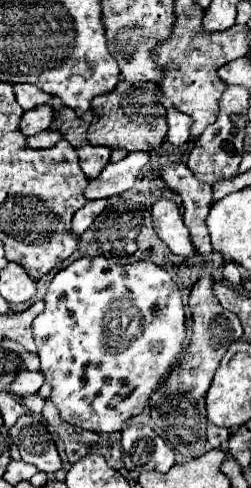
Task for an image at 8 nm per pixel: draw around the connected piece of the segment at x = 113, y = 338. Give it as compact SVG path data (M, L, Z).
M82 257L82 259L76 259L66 269L58 271L54 275L54 279L52 279L48 291L46 291L44 303L46 303L46 307L34 319L32 327L34 327L34 339L36 339L36 347L38 347L38 357L40 357L40 363L42 363L42 373L46 377L46 381L52 385L50 401L58 407L62 419L72 423L72 425L76 425L76 427L96 431L96 433L120 431L130 417L138 415L146 407L150 395L162 385L164 379L168 379L168 375L172 373L172 367L176 367L176 363L180 359L180 353L184 351L186 307L182 303L182 295L180 295L178 285L172 281L170 273L162 265L156 265L154 261L136 261L136 263L130 263L130 265L118 265L118 263L108 261L106 257Z

